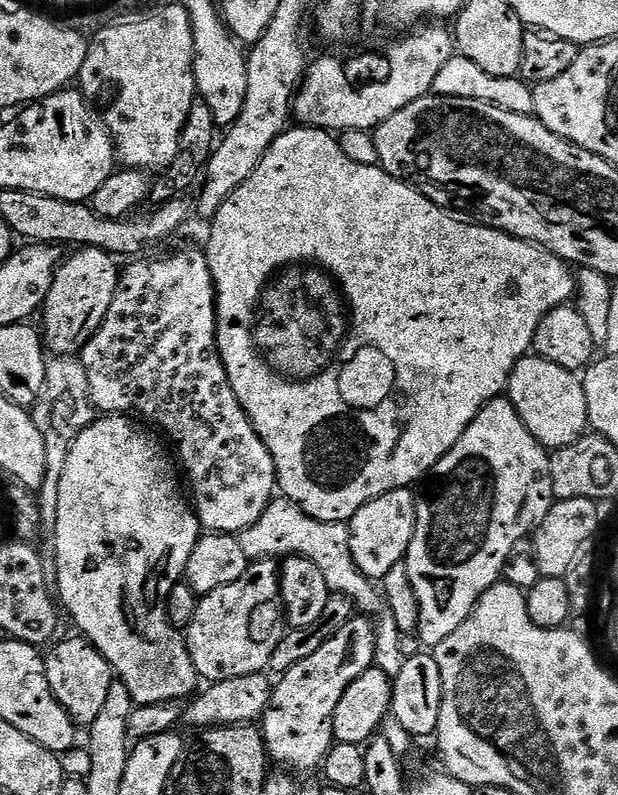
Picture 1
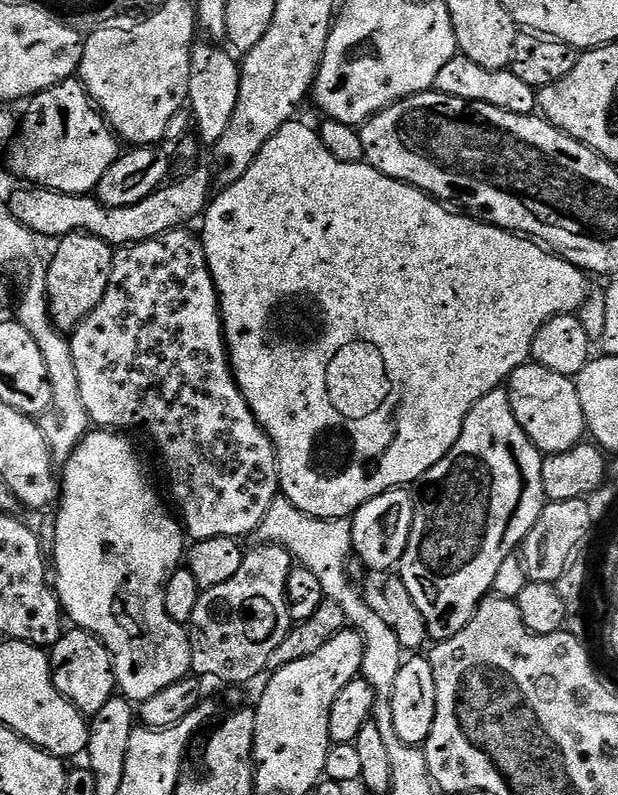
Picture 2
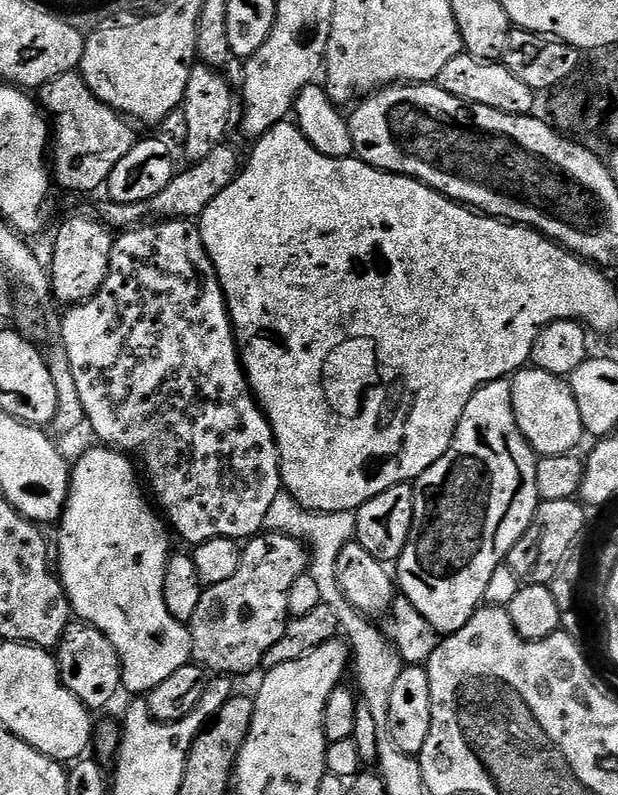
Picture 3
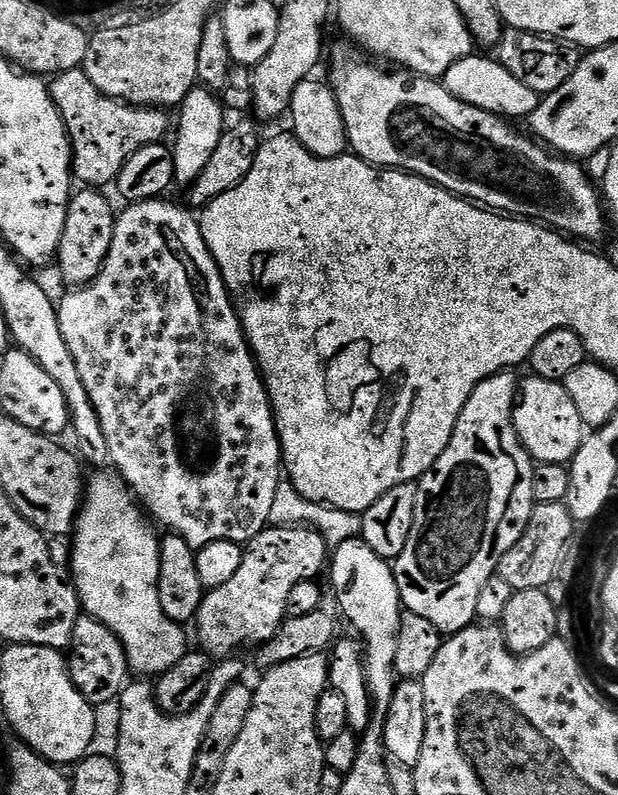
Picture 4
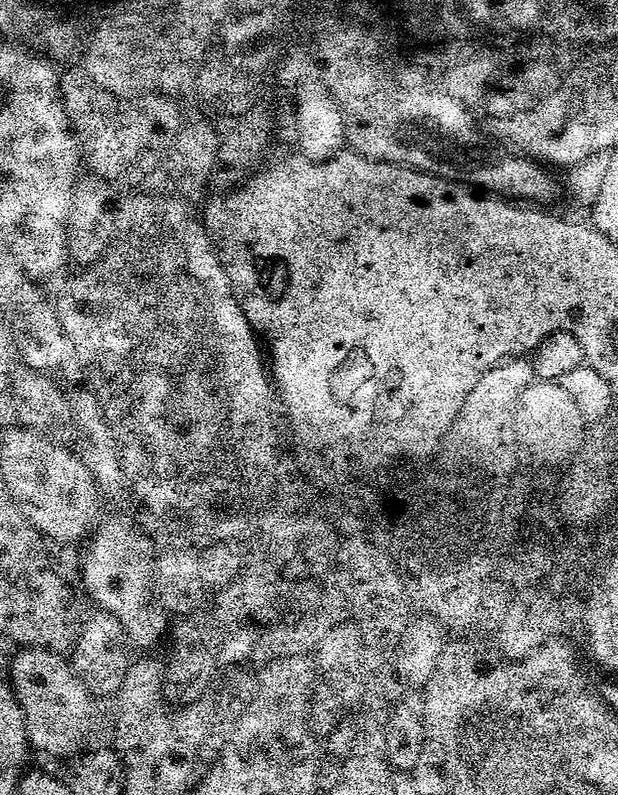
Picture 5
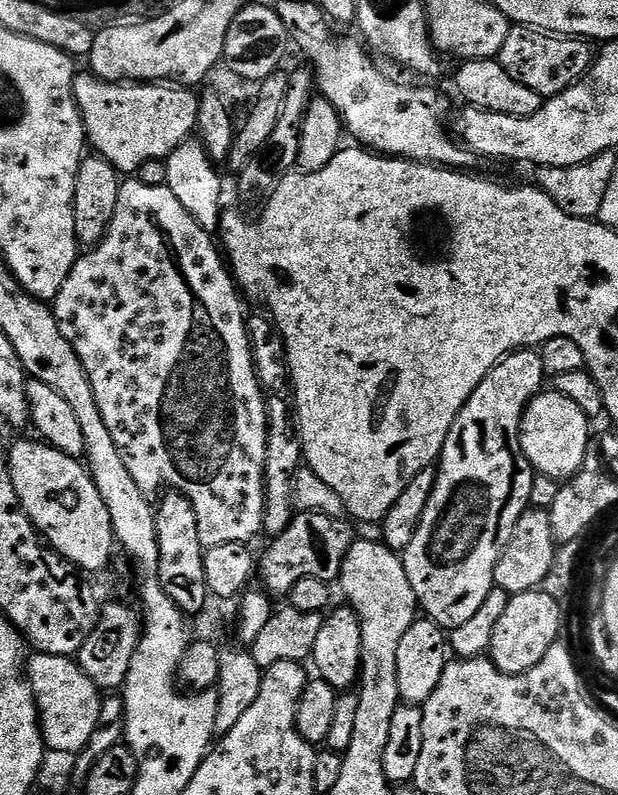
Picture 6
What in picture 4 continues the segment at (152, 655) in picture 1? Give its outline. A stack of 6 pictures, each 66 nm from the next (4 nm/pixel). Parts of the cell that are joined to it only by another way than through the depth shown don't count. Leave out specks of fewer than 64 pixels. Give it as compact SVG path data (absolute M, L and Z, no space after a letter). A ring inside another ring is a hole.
M112 470L97 472L100 473L93 480L87 481L86 495L80 505L74 535L71 537L73 540L70 571L80 595L80 607L87 615L101 620L120 639L126 650L128 667L135 675L136 672L140 675L137 677L159 678L164 672L169 672L174 662L178 662L178 658L182 658L190 650L190 644L184 637L185 629L166 618L162 602L158 602L161 537L156 536L157 529L153 521L146 515L119 475Z

